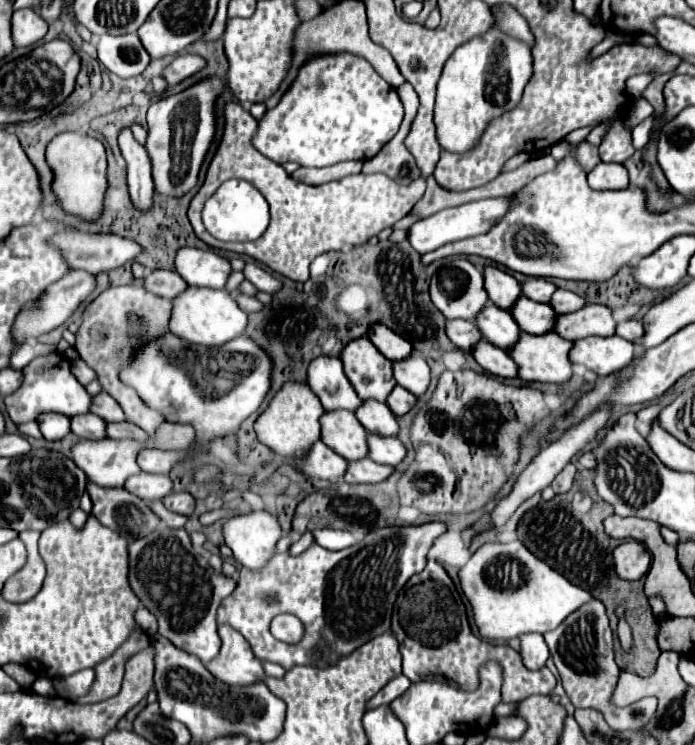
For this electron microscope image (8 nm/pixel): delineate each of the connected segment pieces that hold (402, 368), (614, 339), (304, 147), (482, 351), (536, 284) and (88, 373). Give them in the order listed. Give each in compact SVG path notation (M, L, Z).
M421 353L411 355L411 359L393 363L393 375L401 387L405 387L407 391L411 391L417 397L425 395L431 383L431 369Z
M611 335L607 339L591 337L575 343L571 349L571 363L585 365L599 377L607 377L623 371L633 361L633 355L635 345L619 335Z
M337 53L313 59L305 63L291 89L283 95L275 109L269 109L259 121L253 145L265 157L275 163L295 161L305 167L327 167L349 159L371 159L375 157L399 131L403 121L403 103L395 89L367 63L363 57L351 53Z
M485 339L475 349L473 357L491 375L499 375L499 377L519 377L519 365L513 361L513 357L507 351L495 347L493 343L489 343Z
M535 277L525 281L521 287L523 287L523 295L537 303L551 303L553 293L557 291L557 287L547 279L535 279Z
M81 359L71 365L71 371L79 379L79 383L83 383L83 385L89 385L93 379L97 379L97 373L85 361L81 361Z

